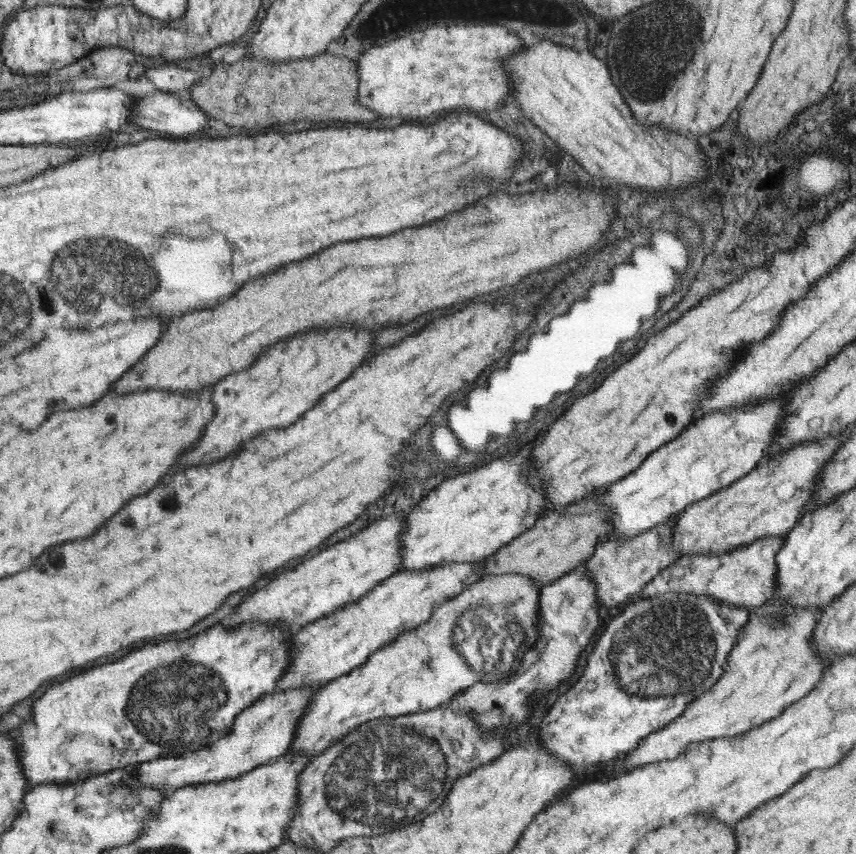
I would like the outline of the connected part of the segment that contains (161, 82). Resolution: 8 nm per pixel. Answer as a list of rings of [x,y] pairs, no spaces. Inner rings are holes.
[[[164,63],[146,70],[145,76],[153,86],[161,92],[187,91],[201,77],[200,72],[195,72],[185,63]]]

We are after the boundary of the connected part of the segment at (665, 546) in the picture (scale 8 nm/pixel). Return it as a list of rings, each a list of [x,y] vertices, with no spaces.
[[[676,515],[633,538],[611,536],[594,546],[593,554],[580,566],[584,567],[593,581],[596,606],[613,608],[619,602],[626,602],[631,594],[640,592],[661,569],[679,558],[670,544],[675,519]]]

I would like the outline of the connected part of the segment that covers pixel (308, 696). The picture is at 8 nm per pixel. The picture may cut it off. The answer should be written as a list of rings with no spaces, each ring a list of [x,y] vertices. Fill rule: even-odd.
[[[321,687],[273,691],[262,696],[255,704],[249,705],[247,709],[244,709],[243,712],[237,715],[232,722],[231,728],[226,730],[225,735],[221,736],[217,742],[209,744],[201,750],[193,751],[192,753],[179,753],[174,756],[163,756],[153,761],[140,762],[136,765],[126,767],[126,770],[130,770],[136,778],[139,778],[142,786],[167,790],[168,792],[185,786],[201,784],[202,782],[221,782],[237,778],[241,774],[248,773],[250,770],[255,769],[256,766],[275,761],[277,757],[287,753],[288,746],[291,745],[294,740],[296,726],[299,725],[300,718],[307,713],[308,702],[312,701],[315,694],[319,692],[319,688]]]

